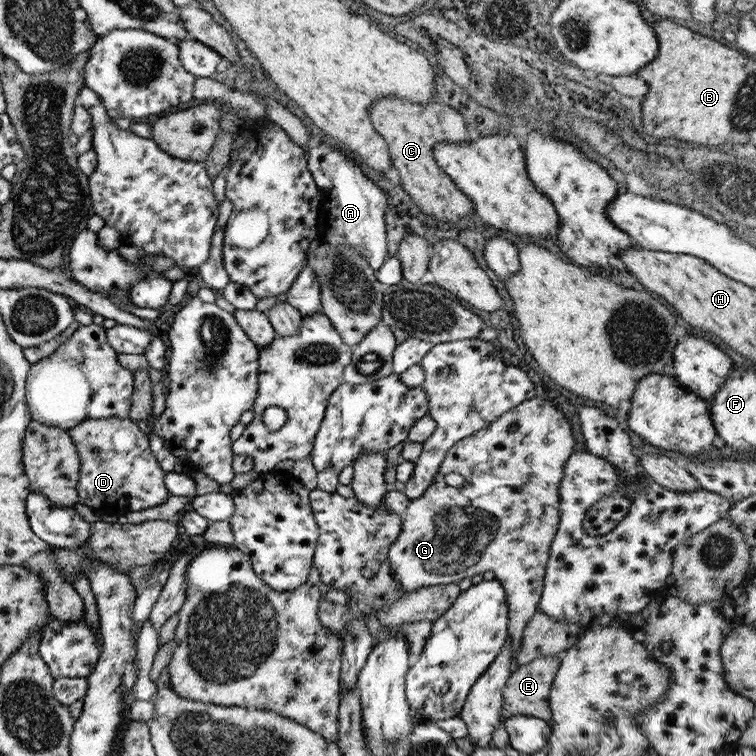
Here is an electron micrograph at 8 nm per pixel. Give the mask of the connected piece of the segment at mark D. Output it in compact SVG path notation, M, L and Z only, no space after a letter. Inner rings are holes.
M105 418L83 420L67 431L75 445L79 472L78 502L99 516L118 517L163 504L169 498L164 472L149 448L145 427L130 419Z

